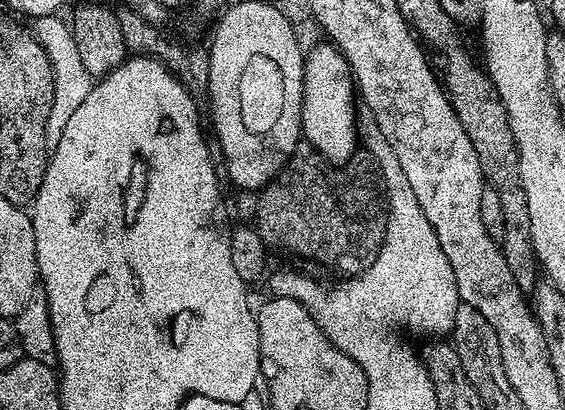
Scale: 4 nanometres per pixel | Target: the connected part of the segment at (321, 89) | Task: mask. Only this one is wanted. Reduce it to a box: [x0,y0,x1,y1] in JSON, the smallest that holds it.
[300,41,358,165]

